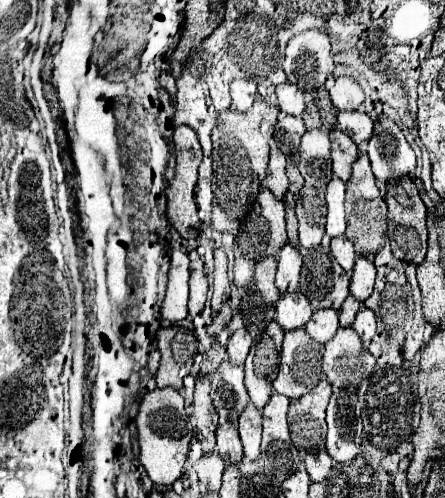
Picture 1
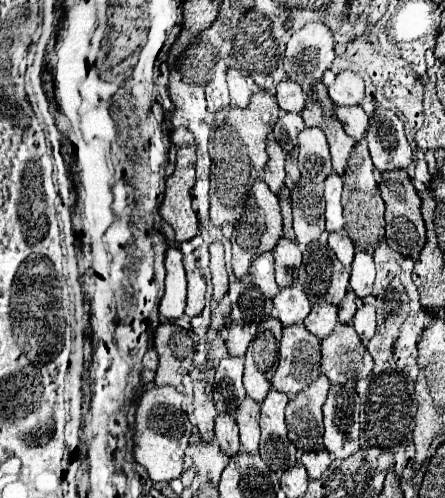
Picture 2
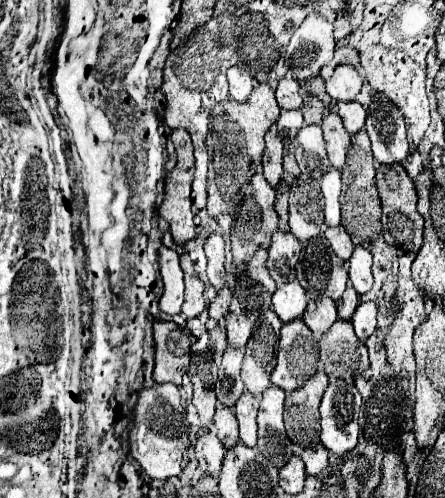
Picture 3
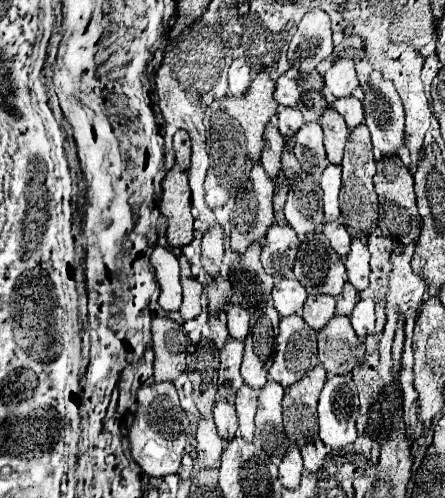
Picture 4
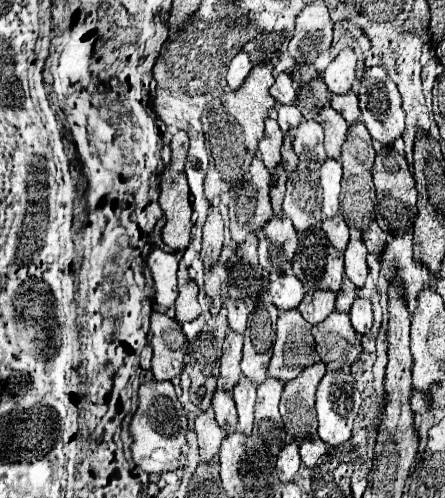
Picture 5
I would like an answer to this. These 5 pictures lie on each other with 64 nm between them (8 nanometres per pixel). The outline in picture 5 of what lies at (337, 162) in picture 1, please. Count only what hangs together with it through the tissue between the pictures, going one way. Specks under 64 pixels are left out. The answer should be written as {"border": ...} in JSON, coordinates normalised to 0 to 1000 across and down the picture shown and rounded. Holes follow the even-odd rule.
{"border":[[[728,213],[724,225],[715,229],[715,245],[728,257],[728,273],[733,273],[728,293],[737,317],[760,321],[769,309],[769,289],[778,281],[778,261],[782,261],[778,241],[746,213]]]}

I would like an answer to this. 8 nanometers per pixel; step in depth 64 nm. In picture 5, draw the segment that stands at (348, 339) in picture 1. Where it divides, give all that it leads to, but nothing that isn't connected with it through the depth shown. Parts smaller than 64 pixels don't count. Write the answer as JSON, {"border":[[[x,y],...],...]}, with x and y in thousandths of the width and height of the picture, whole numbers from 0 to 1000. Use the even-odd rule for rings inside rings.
{"border":[[[746,627],[728,651],[715,651],[706,663],[710,707],[719,719],[737,719],[737,747],[769,747],[809,723],[813,691],[804,671],[787,651],[782,631]]]}

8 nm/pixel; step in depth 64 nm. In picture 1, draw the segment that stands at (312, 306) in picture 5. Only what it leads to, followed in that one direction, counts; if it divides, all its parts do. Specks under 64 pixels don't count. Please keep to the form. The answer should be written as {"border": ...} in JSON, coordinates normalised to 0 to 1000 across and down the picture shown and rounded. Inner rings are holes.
{"border":[[[719,622],[701,631],[701,643],[688,651],[688,667],[715,691],[733,691],[751,679],[760,663],[760,627],[755,622]]]}

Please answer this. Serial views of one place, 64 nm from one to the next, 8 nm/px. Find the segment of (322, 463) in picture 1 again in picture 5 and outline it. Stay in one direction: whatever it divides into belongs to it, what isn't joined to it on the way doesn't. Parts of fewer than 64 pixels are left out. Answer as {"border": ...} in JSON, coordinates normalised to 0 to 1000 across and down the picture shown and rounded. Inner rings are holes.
{"border":[[[697,876],[692,884],[683,884],[674,892],[674,916],[679,916],[679,928],[692,936],[692,940],[706,940],[715,920],[733,912],[733,892],[715,880],[715,876]]]}

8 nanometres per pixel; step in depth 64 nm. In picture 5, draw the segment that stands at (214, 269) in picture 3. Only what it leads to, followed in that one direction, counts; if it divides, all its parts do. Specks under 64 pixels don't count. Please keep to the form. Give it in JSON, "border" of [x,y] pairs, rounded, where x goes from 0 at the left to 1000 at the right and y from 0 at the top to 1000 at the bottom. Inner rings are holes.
{"border":[[[476,422],[476,430],[467,434],[463,450],[458,450],[458,470],[454,470],[454,526],[476,538],[490,518],[494,518],[494,502],[503,490],[503,446],[494,426]]]}

